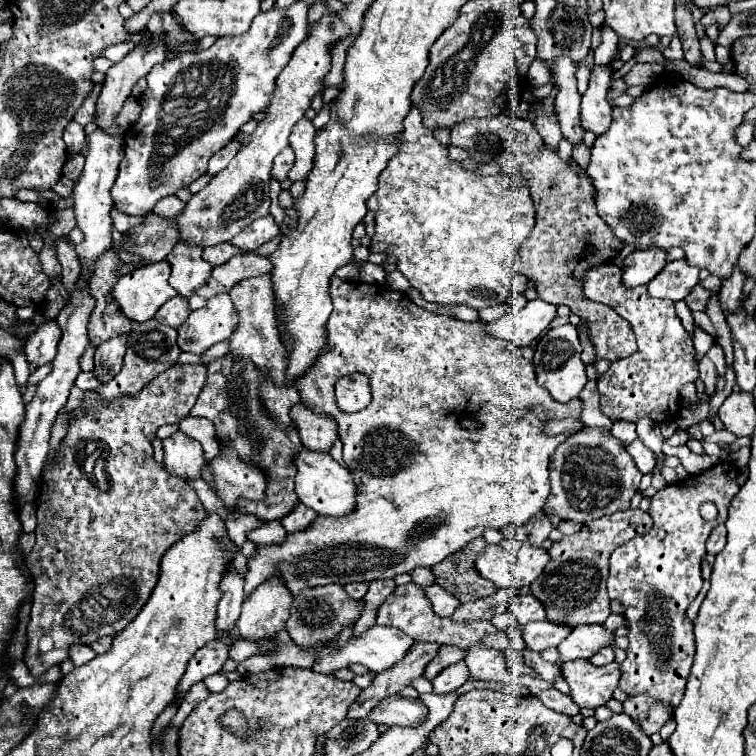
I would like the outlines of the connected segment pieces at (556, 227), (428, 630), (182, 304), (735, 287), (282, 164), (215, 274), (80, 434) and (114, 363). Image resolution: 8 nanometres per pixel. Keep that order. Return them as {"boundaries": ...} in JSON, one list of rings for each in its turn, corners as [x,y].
{"boundaries":[[[[506,114],[458,122],[450,130],[450,144],[468,150],[472,162],[498,164],[502,174],[518,176],[528,186],[536,206],[536,226],[520,250],[520,272],[536,282],[540,298],[550,304],[566,304],[574,314],[588,320],[598,360],[632,356],[638,350],[638,344],[630,322],[620,318],[614,308],[586,298],[582,288],[584,276],[594,266],[614,262],[624,246],[596,212],[596,188],[586,168],[574,158],[562,160],[558,150],[544,144],[530,120]]],[[[414,582],[404,584],[404,586],[396,586],[396,590],[386,598],[386,602],[382,602],[380,610],[378,610],[378,624],[380,626],[394,626],[398,630],[402,630],[404,634],[416,638],[416,642],[438,642],[438,644],[450,644],[450,646],[458,646],[462,650],[470,648],[474,642],[478,642],[482,636],[496,632],[496,628],[490,622],[472,622],[470,626],[462,626],[452,622],[450,618],[440,618],[432,612],[430,602],[424,598],[424,592],[420,586],[416,586]]],[[[174,296],[172,300],[168,300],[154,316],[156,322],[164,324],[164,326],[172,326],[172,328],[178,328],[182,326],[182,322],[188,318],[190,310],[188,310],[188,302],[186,298],[182,296]]],[[[736,264],[732,274],[722,280],[722,288],[720,288],[720,294],[718,294],[722,310],[732,310],[732,306],[738,304],[738,298],[742,296],[744,282],[746,282],[746,276],[742,276],[742,272],[740,272],[740,268]]],[[[286,148],[284,152],[280,152],[274,158],[274,168],[272,168],[272,176],[278,180],[284,180],[284,176],[288,174],[288,170],[294,166],[294,150]]],[[[256,254],[232,256],[226,264],[220,264],[212,270],[212,276],[208,278],[208,282],[204,286],[200,286],[196,290],[196,294],[202,298],[210,298],[218,292],[230,292],[240,280],[244,280],[248,276],[268,274],[270,266],[272,266],[272,262],[268,262],[268,258],[264,258],[264,256],[256,256]]],[[[174,364],[168,370],[164,370],[162,374],[158,374],[152,382],[148,382],[136,396],[120,396],[120,398],[114,398],[114,400],[106,400],[98,392],[88,390],[88,392],[84,392],[82,404],[76,410],[70,412],[68,430],[66,430],[66,436],[60,442],[60,450],[58,450],[56,458],[42,468],[42,488],[40,488],[40,494],[34,502],[37,517],[36,544],[34,544],[32,552],[26,556],[26,566],[34,576],[36,588],[34,588],[30,622],[28,622],[28,628],[26,628],[28,650],[26,650],[26,660],[24,662],[34,676],[40,676],[50,666],[62,664],[64,660],[68,660],[72,644],[92,644],[96,638],[116,636],[120,630],[124,630],[136,618],[136,614],[142,610],[142,606],[148,602],[148,598],[150,598],[150,594],[152,594],[152,590],[158,582],[160,560],[162,560],[164,552],[174,542],[178,542],[184,534],[192,532],[196,528],[196,522],[200,522],[200,518],[204,518],[206,510],[204,510],[202,502],[198,500],[196,490],[188,482],[180,482],[180,478],[168,478],[168,474],[164,474],[162,466],[154,460],[152,440],[156,438],[156,432],[158,432],[160,426],[178,424],[180,418],[186,418],[190,414],[202,386],[206,384],[206,374],[208,374],[206,364]]],[[[118,334],[96,348],[94,372],[100,378],[100,382],[110,382],[120,372],[122,358],[126,354],[126,342],[128,334]]]]}

